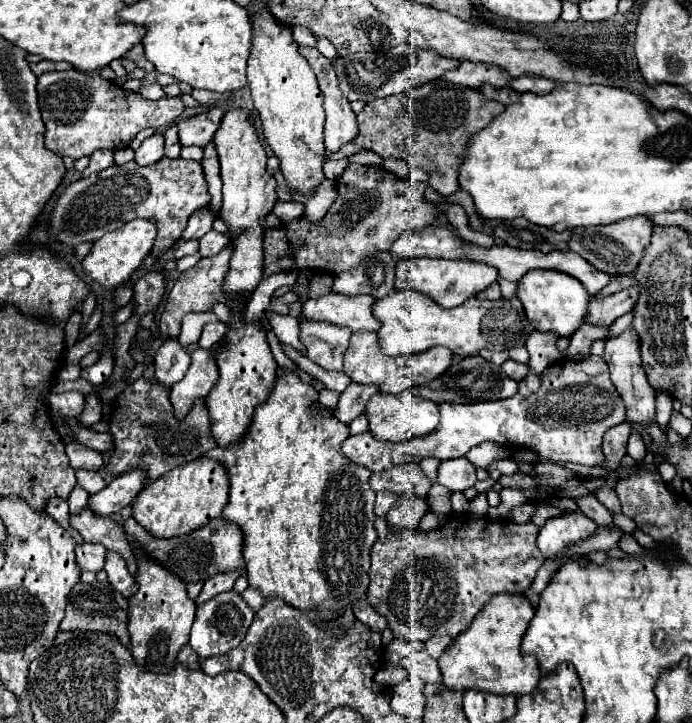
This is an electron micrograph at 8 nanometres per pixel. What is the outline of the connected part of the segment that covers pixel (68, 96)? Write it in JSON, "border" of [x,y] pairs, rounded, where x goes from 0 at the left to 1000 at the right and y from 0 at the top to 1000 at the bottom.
{"border":[[[114,97],[68,100],[53,113],[56,149],[65,169],[65,205],[85,216],[105,221],[132,216],[137,207],[178,207],[189,199],[201,180],[221,174],[244,174],[264,155],[259,136],[233,136],[227,141],[207,136],[204,130],[184,127],[160,111],[146,105],[129,105]]]}

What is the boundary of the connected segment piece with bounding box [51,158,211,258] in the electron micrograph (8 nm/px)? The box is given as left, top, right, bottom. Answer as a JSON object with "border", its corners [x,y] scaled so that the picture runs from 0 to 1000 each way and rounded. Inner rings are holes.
{"border":[[[233,219],[230,224],[218,227],[218,230],[198,230],[195,224],[184,224],[178,230],[160,230],[155,235],[146,235],[129,246],[117,246],[108,254],[103,254],[85,274],[77,296],[74,296],[74,310],[77,310],[77,324],[82,332],[100,337],[100,340],[111,340],[117,335],[137,335],[140,329],[146,329],[152,321],[158,318],[169,318],[175,315],[175,310],[192,304],[192,302],[212,302],[218,307],[227,310],[230,324],[218,347],[223,347],[223,355],[230,357],[241,343],[250,343],[259,332],[262,324],[270,313],[273,299],[285,290],[299,285],[305,277],[302,266],[299,266],[299,254],[296,254],[296,243],[290,238],[290,227],[279,224],[279,221],[247,221],[247,219]]]}

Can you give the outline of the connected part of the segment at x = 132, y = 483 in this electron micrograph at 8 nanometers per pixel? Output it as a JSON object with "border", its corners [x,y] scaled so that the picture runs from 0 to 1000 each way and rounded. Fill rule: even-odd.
{"border":[[[184,653],[181,658],[163,661],[163,667],[146,680],[132,683],[126,700],[140,714],[160,714],[186,700],[207,672],[210,672],[210,656]]]}

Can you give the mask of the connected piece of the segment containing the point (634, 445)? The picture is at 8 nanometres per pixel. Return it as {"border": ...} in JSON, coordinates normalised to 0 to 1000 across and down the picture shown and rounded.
{"border":[[[909,603],[909,614],[906,614],[906,628],[915,633],[915,636],[921,636],[921,639],[926,639],[929,633],[932,633],[932,614],[929,614],[929,609],[921,609],[921,603]]]}

